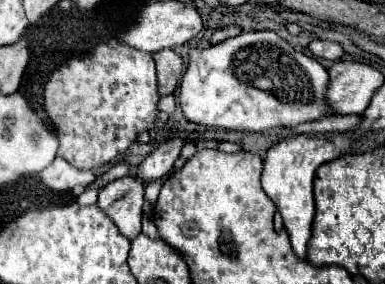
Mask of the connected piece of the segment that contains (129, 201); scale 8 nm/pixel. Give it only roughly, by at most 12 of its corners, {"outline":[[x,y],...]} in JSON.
{"outline":[[143,180],[109,182],[99,208],[129,240],[141,232]]}

